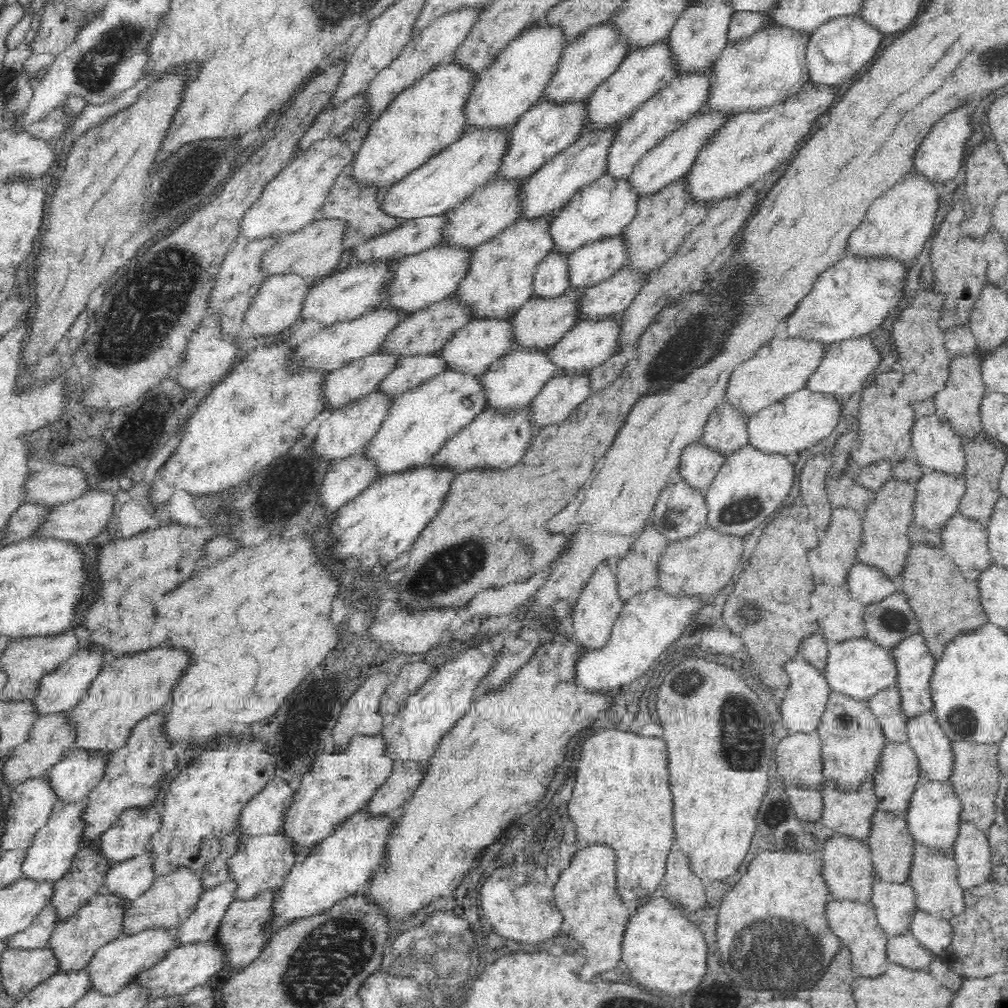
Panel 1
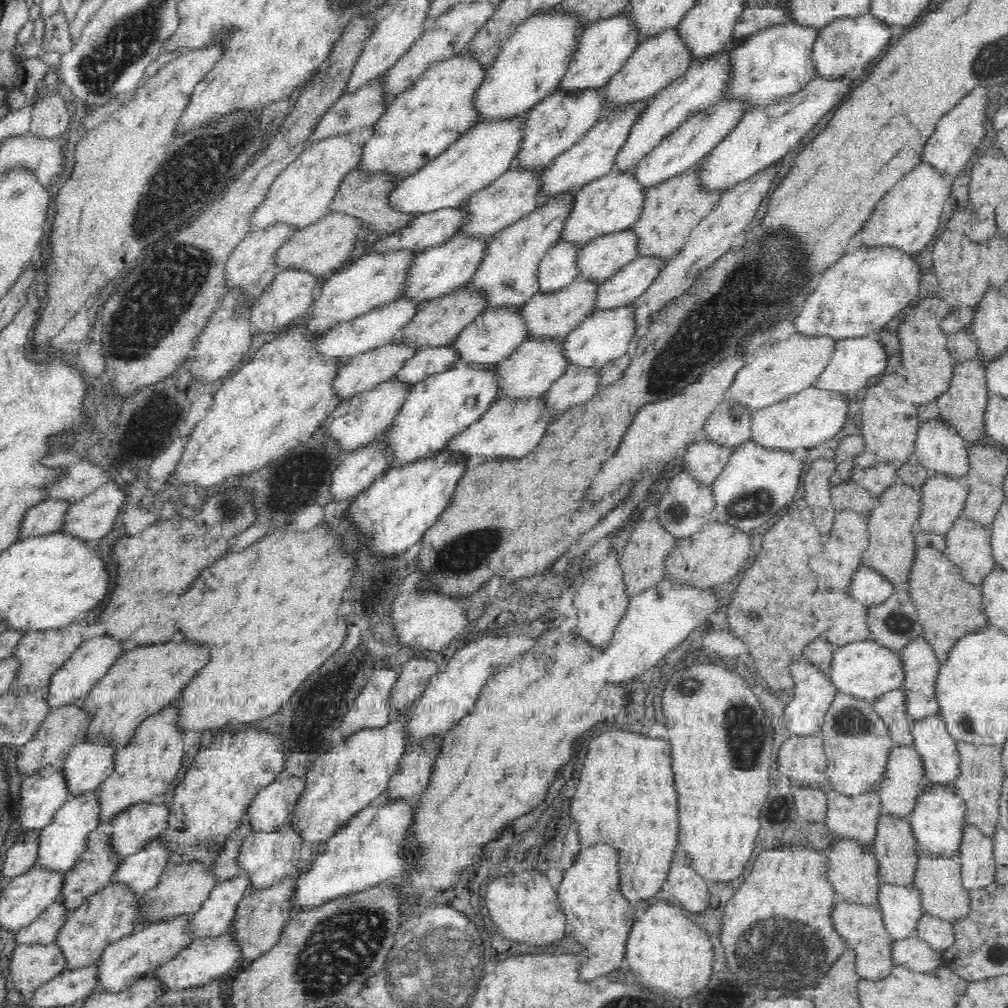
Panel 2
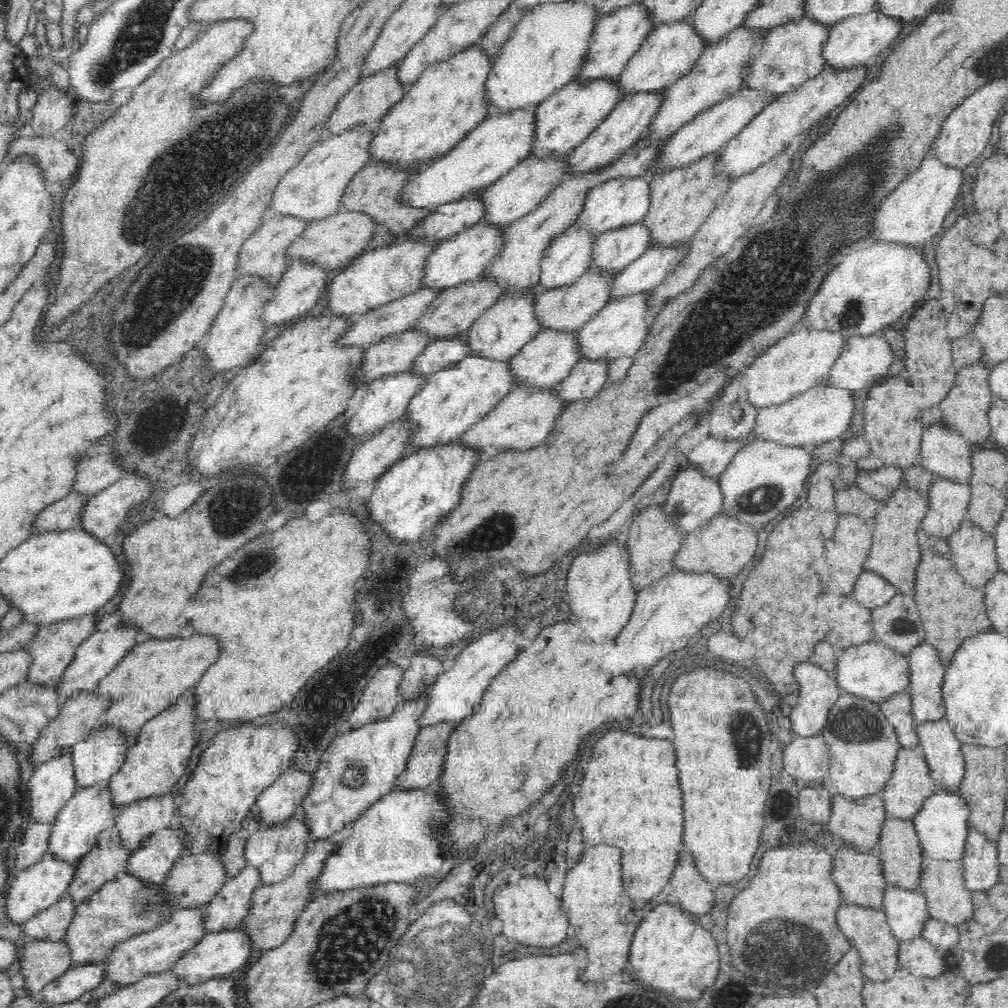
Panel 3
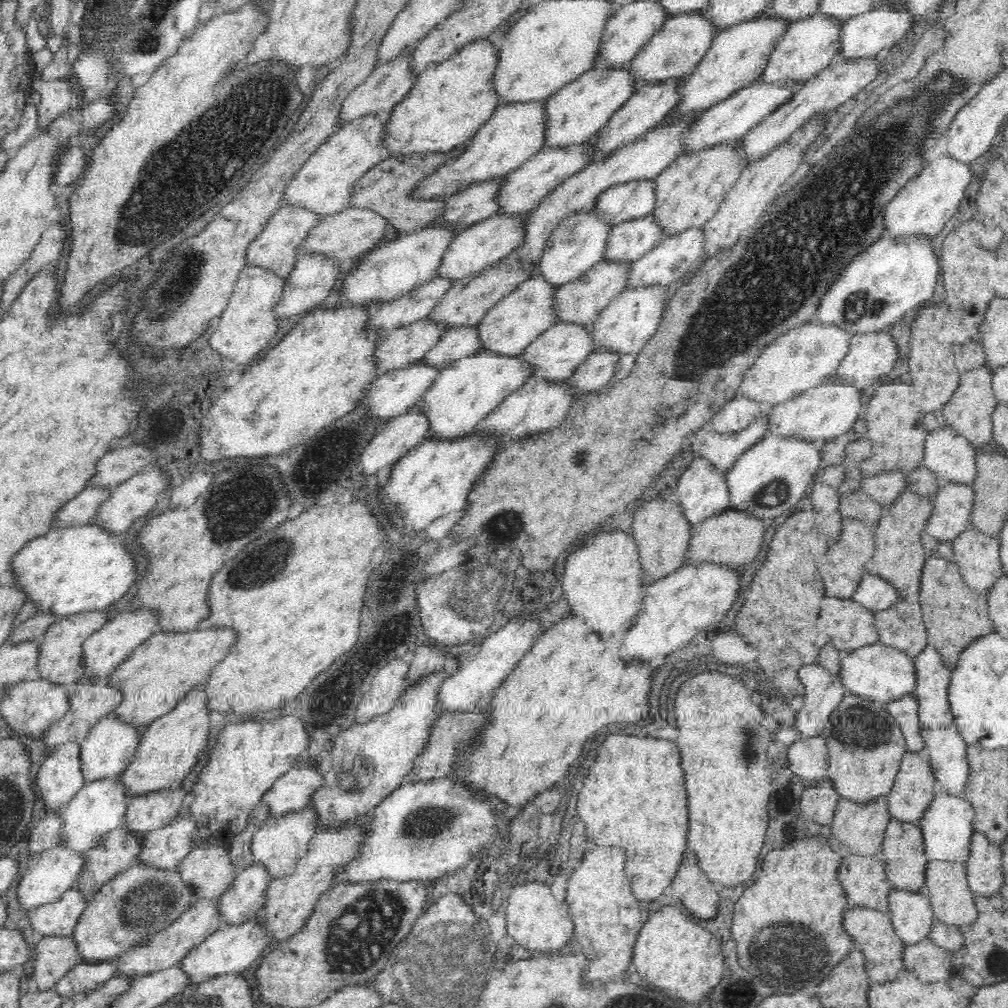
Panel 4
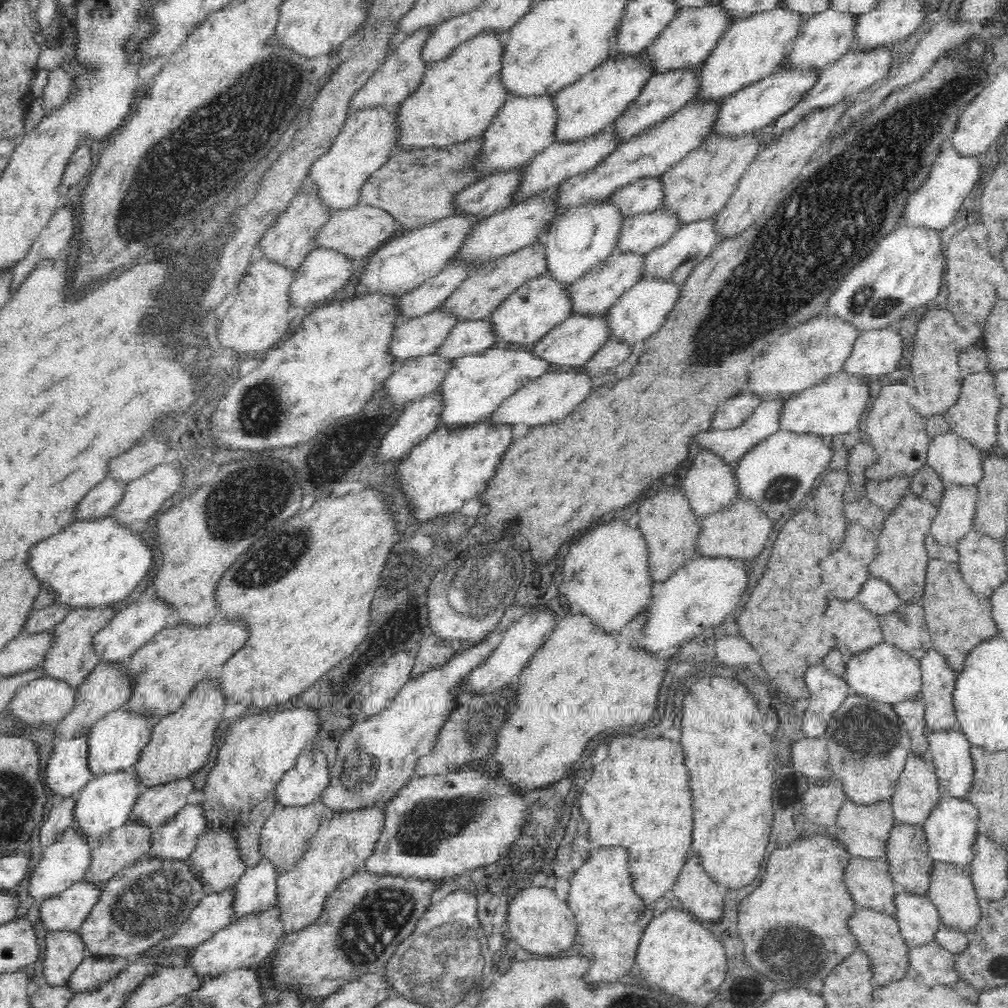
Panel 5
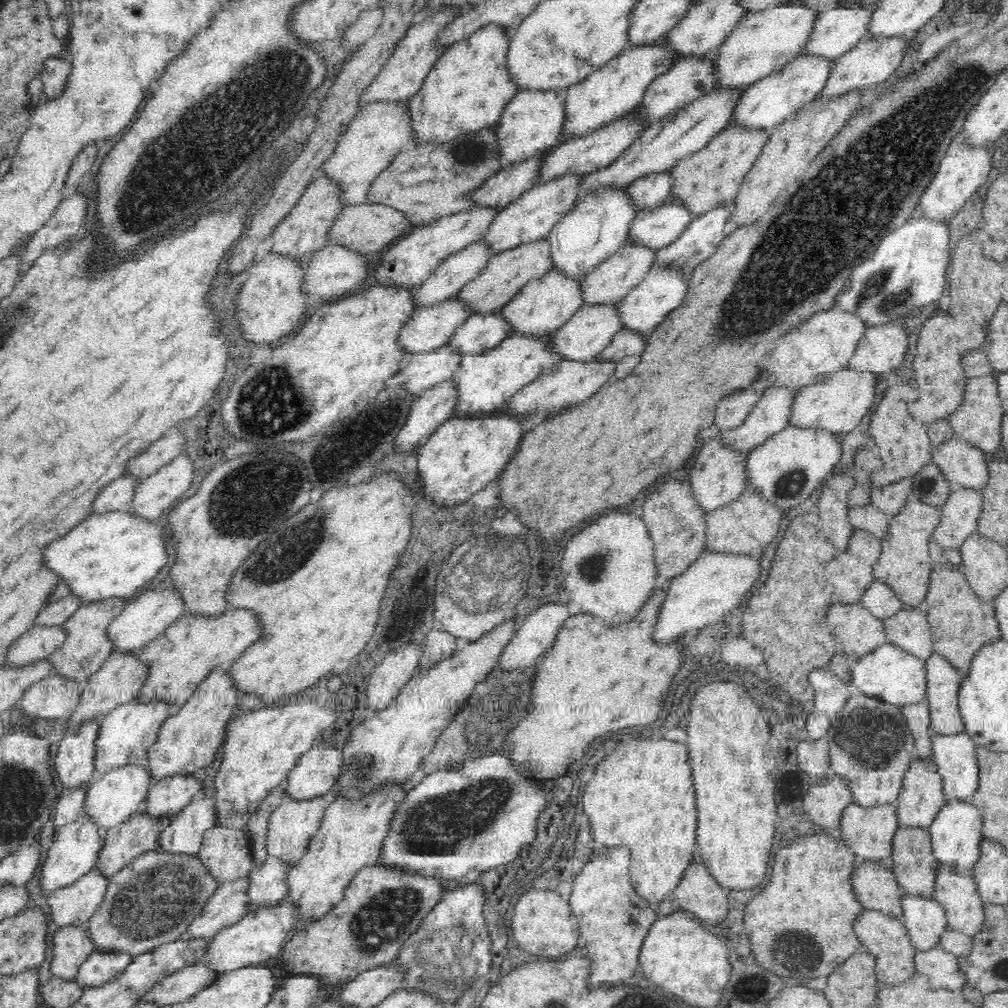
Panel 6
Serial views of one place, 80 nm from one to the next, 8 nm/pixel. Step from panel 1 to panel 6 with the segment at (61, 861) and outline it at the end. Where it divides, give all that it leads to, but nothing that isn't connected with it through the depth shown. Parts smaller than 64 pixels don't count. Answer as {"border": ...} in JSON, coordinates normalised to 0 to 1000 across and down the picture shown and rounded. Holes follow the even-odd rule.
{"border":[[[142,757],[138,760],[133,760],[132,758],[121,760],[96,769],[85,782],[81,808],[90,813],[90,817],[96,819],[96,829],[102,832],[107,822],[122,817],[127,811],[136,806],[142,806],[147,782],[153,777]]]}

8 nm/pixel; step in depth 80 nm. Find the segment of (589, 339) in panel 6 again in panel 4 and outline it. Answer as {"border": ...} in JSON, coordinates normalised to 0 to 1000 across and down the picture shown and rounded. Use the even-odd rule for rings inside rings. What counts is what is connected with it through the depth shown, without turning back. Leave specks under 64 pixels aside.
{"border":[[[548,321],[530,339],[524,340],[515,352],[517,359],[523,361],[527,368],[525,373],[531,373],[542,379],[563,377],[569,366],[587,349],[588,341],[582,333],[582,324],[572,321]]]}

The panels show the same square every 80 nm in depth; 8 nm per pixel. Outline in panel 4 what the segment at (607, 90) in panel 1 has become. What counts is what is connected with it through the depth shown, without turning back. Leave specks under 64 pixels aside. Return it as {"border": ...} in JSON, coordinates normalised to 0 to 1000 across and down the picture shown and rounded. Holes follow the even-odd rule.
{"border":[[[690,10],[661,18],[657,26],[643,39],[643,42],[640,42],[621,65],[628,83],[643,85],[659,79],[680,77],[700,54],[709,35],[707,26],[695,16],[695,11]]]}

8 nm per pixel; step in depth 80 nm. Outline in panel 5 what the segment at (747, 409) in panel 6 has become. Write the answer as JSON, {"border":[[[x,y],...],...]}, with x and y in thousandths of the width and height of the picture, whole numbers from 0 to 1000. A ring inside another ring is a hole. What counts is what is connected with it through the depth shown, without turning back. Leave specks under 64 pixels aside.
{"border":[[[745,389],[728,393],[720,399],[716,399],[708,411],[708,417],[704,426],[724,427],[734,425],[738,419],[748,411],[748,407],[755,401]]]}

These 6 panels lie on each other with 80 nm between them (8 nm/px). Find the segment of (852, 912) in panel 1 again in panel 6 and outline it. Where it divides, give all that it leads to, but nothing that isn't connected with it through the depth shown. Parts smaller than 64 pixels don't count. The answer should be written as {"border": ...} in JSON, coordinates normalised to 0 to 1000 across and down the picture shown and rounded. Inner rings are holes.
{"border":[[[856,902],[847,912],[845,922],[854,940],[868,950],[868,967],[871,968],[869,972],[875,978],[909,968],[906,951],[909,942],[902,934],[901,926],[898,925],[897,917],[894,917],[893,912],[878,908],[875,904]]]}

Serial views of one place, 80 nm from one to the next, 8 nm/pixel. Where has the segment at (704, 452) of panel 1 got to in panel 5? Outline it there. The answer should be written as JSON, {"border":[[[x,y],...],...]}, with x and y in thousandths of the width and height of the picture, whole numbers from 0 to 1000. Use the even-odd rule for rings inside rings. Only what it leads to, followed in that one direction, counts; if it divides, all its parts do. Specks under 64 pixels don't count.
{"border":[[[776,397],[756,398],[734,425],[702,426],[702,429],[690,431],[690,440],[695,447],[701,446],[716,458],[728,461],[740,448],[772,427],[773,405],[776,400]]]}

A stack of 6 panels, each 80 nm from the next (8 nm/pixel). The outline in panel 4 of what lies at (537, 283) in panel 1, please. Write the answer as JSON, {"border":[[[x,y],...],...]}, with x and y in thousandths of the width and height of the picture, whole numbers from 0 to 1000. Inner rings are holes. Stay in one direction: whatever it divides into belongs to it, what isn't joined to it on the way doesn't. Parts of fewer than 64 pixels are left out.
{"border":[[[588,209],[569,212],[562,216],[559,223],[553,226],[540,246],[535,262],[535,273],[544,282],[555,285],[574,277],[591,261],[597,260],[600,239],[605,225]]]}

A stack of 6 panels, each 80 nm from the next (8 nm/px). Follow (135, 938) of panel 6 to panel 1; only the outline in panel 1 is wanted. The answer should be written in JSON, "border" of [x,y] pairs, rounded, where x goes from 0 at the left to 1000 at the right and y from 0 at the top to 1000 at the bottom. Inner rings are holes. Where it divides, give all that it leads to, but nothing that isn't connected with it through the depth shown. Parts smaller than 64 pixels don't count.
{"border":[[[100,884],[87,893],[85,899],[81,899],[64,914],[56,915],[55,921],[49,932],[48,940],[51,941],[53,949],[56,951],[55,960],[58,964],[81,962],[87,958],[91,947],[103,938],[106,938],[110,933],[116,932],[120,927],[120,915],[122,903],[127,901],[127,895],[122,895],[107,885]]]}

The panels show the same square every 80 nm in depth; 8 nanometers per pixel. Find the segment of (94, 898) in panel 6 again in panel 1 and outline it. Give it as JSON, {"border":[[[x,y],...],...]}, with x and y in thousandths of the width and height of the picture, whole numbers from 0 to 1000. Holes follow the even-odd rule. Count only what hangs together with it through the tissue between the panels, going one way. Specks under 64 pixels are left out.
{"border":[[[48,897],[35,909],[30,919],[5,934],[6,938],[12,942],[40,942],[40,940],[47,940],[55,917],[54,900]]]}

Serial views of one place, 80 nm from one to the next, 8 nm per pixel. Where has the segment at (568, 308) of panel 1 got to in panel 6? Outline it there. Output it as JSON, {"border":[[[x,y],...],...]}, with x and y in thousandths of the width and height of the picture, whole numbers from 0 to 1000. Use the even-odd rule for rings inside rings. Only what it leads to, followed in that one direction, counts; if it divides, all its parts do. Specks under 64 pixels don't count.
{"border":[[[626,240],[620,241],[611,252],[592,262],[574,278],[578,304],[611,304],[627,285],[639,278],[640,272],[648,264],[649,255],[649,248],[643,248],[638,244],[629,244]]]}

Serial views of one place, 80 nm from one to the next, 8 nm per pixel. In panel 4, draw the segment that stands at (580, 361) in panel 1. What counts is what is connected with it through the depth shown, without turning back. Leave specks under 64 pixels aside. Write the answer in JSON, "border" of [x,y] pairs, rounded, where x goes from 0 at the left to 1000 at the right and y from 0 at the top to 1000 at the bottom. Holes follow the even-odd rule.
{"border":[[[633,284],[631,287],[618,288],[581,323],[582,333],[588,341],[587,348],[600,347],[615,354],[632,353],[643,336],[651,329],[656,318],[656,312],[667,290],[663,284]]]}

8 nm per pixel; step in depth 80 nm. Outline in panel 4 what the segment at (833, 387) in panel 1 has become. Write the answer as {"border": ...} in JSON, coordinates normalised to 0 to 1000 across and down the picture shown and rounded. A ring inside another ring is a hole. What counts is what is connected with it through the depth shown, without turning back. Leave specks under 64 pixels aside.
{"border":[[[881,327],[845,332],[841,338],[841,349],[827,367],[829,376],[832,376],[834,381],[846,383],[853,388],[865,383],[869,375],[881,371],[887,365],[890,344],[889,340],[885,339],[885,335]]]}

